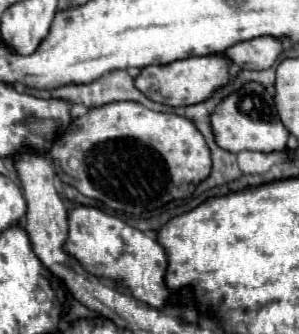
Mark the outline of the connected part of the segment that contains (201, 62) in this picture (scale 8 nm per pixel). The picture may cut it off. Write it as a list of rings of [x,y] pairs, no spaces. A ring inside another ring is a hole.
[[[206,55],[206,57],[180,59],[166,65],[148,65],[140,69],[140,73],[134,79],[134,85],[152,101],[170,107],[180,107],[180,105],[194,105],[208,99],[218,87],[226,85],[230,79],[232,79],[230,61],[226,61],[226,57],[222,55]]]

